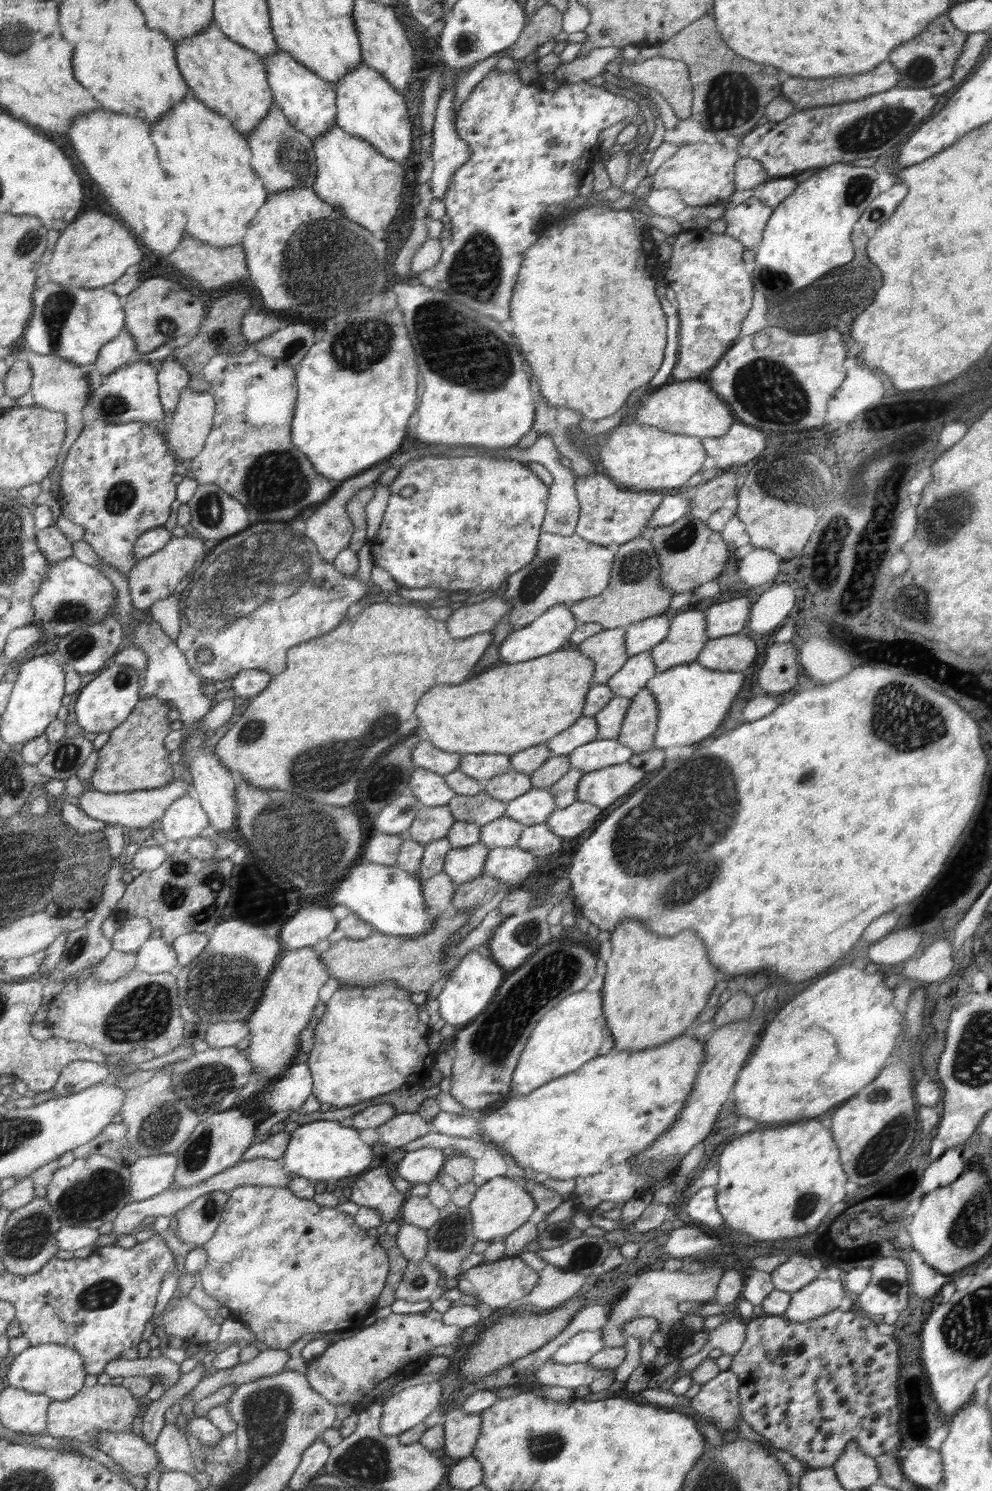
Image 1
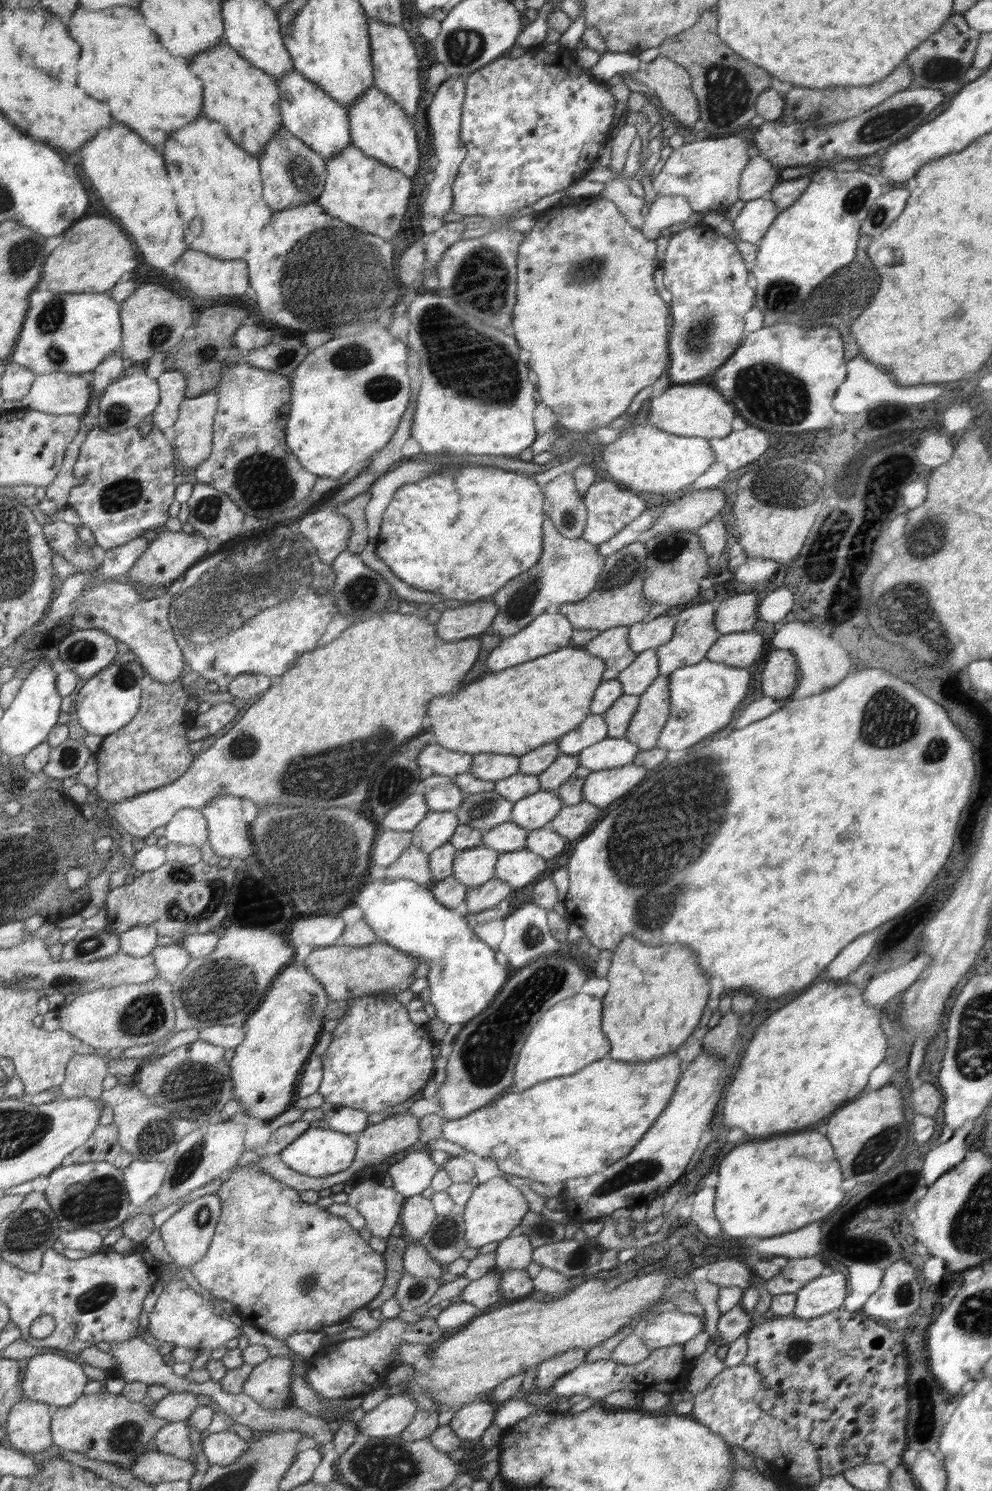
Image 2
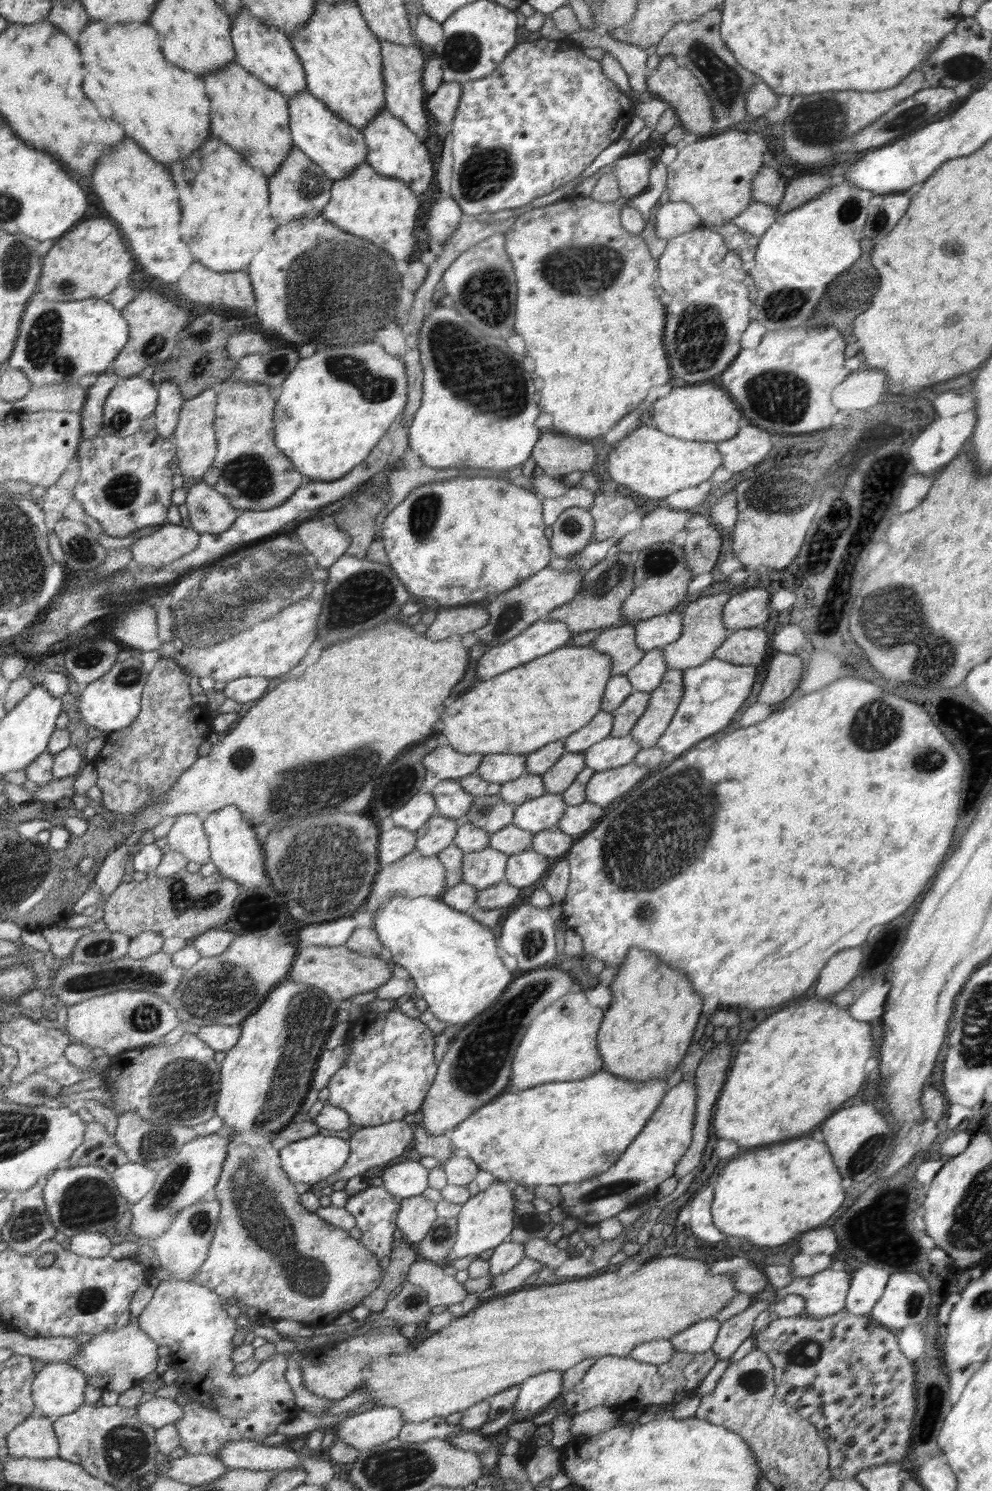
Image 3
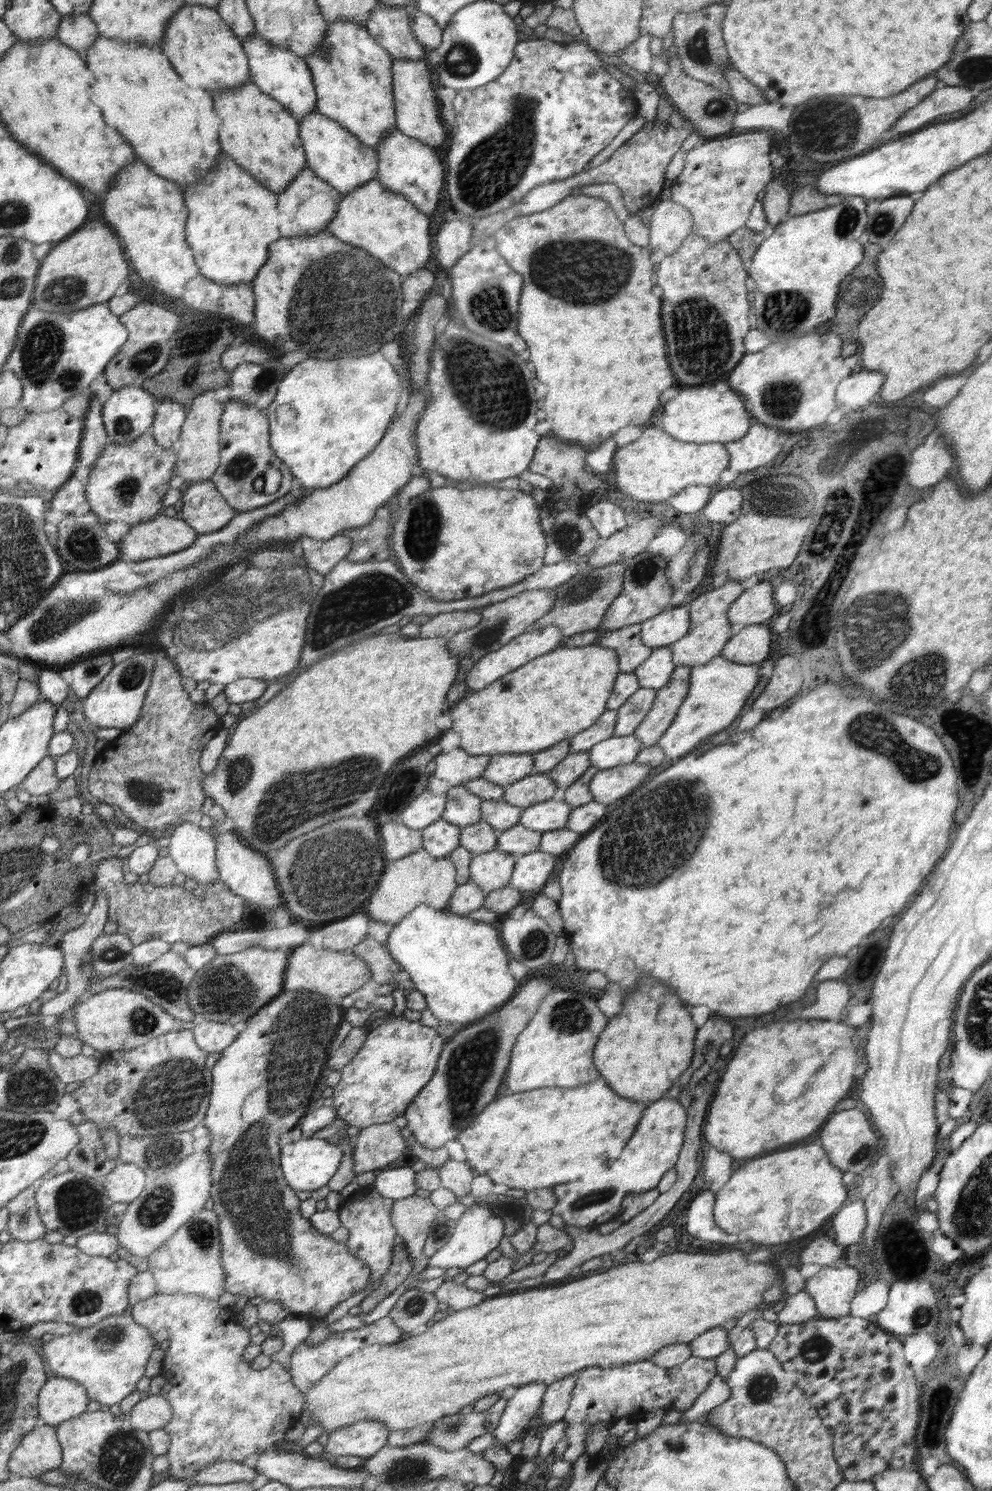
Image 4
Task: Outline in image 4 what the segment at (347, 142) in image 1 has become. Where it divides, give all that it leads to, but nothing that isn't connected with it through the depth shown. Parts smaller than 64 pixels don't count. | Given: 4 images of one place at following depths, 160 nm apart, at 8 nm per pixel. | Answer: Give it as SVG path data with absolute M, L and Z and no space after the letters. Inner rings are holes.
M373 178L358 189L342 196L339 210L331 218L327 229L339 239L351 245L366 249L374 258L384 263L389 269L404 276L415 273L418 268L430 260L430 232L428 218L413 205L403 194L389 191Z

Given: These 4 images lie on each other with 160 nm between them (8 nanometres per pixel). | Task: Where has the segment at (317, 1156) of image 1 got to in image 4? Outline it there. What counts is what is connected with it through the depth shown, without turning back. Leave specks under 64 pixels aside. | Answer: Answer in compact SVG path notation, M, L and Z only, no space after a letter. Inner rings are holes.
M308 1137L283 1148L282 1165L293 1189L308 1195L312 1190L330 1184L341 1166L342 1150L328 1139Z

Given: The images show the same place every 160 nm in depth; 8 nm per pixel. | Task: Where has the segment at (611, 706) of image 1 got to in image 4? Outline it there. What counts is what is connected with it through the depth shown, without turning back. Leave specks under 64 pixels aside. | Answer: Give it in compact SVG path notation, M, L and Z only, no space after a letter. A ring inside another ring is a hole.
M640 687L620 708L617 708L617 719L613 736L633 734L642 719L653 705L657 689Z

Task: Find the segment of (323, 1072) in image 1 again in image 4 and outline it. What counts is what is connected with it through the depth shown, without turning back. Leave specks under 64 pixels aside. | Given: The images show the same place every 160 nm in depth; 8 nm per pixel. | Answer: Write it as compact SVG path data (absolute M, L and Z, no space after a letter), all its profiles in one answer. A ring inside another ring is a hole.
M402 1015L390 1017L368 1031L368 1038L356 1057L340 1070L341 1079L328 1101L336 1110L338 1119L361 1129L404 1116L408 1106L434 1076L444 1046L444 1038L438 1034L437 1028L424 1026L419 1021L410 1022Z

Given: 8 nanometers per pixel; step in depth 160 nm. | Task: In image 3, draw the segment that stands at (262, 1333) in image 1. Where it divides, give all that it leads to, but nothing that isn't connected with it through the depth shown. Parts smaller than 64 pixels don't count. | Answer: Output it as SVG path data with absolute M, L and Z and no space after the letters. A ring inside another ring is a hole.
M284 980L280 982L280 986L276 986L276 990L272 990L272 994L268 995L266 1001L260 1006L256 1013L252 1014L241 1024L241 1036L238 1043L232 1049L226 1052L226 1057L221 1063L221 1090L219 1093L219 1105L216 1106L216 1116L219 1116L224 1125L233 1128L233 1135L230 1144L227 1148L226 1160L224 1161L219 1182L215 1186L215 1194L217 1201L221 1204L219 1212L219 1221L216 1225L213 1239L210 1245L210 1250L206 1261L204 1261L199 1269L195 1272L193 1280L200 1283L202 1286L208 1287L210 1290L220 1294L221 1297L227 1298L234 1296L250 1307L255 1307L260 1313L261 1319L266 1320L295 1320L303 1325L322 1327L334 1322L342 1312L350 1312L354 1306L360 1304L360 1300L368 1297L379 1288L380 1278L382 1278L382 1270L378 1264L378 1258L374 1258L374 1254L368 1251L367 1248L362 1248L362 1243L350 1237L350 1233L342 1230L340 1227L334 1226L332 1223L320 1218L314 1211L309 1211L300 1204L300 1194L294 1190L291 1178L280 1168L280 1159L278 1152L271 1145L270 1136L274 1136L279 1130L282 1130L290 1118L300 1110L300 1104L310 1088L310 1080L312 1080L312 1072L315 1072L316 1060L318 1054L332 1030L332 1018L328 1014L330 1006L330 997L328 997L320 988L310 984L302 984L302 982L294 982L294 980Z

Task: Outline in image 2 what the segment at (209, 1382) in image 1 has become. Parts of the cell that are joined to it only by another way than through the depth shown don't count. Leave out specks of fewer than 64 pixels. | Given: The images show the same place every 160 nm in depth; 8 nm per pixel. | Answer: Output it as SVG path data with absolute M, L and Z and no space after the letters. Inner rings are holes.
M190 1391L170 1392L162 1400L152 1403L156 1418L168 1419L169 1422L186 1421L199 1407L198 1394Z

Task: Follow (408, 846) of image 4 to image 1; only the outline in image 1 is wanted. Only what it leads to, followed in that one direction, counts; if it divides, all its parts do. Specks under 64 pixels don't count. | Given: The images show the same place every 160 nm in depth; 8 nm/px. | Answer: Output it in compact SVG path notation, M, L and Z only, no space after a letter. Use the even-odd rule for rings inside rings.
M374 833L365 844L363 856L371 863L393 865L397 862L402 841L400 834Z

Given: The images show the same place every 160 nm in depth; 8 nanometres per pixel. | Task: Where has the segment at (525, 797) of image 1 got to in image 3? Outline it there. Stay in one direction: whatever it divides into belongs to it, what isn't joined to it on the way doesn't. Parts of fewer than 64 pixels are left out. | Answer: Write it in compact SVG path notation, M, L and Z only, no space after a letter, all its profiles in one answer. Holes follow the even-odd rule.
M545 793L516 806L511 822L518 828L535 833L556 826L566 807L561 794Z

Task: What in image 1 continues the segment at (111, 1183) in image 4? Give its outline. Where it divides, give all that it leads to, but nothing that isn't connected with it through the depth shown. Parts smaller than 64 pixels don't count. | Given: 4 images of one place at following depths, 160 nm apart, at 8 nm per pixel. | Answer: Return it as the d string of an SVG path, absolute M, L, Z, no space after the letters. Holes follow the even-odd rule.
M174 1153L137 1158L129 1165L131 1200L155 1197L173 1187L178 1158Z

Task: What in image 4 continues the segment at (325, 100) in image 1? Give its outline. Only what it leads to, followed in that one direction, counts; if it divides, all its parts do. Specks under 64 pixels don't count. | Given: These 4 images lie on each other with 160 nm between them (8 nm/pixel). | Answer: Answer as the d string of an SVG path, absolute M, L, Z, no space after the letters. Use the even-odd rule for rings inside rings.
M312 111L306 117L299 119L299 137L306 148L307 166L316 175L330 183L343 196L360 185L367 184L373 178L378 178L379 156L366 143L357 139L348 129L334 119Z

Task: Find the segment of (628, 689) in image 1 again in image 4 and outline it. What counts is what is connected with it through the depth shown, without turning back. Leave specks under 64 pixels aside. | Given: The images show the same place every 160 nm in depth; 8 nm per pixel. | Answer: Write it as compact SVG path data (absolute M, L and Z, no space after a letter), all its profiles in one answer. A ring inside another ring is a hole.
M661 647L634 670L638 684L642 688L663 689L671 680L671 674L675 672L672 661L672 651L669 647Z

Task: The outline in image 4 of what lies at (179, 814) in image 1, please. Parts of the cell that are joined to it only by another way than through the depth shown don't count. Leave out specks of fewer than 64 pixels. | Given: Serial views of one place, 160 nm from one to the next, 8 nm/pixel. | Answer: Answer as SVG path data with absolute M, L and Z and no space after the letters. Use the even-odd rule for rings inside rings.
M197 819L176 825L170 834L170 843L167 847L168 855L172 857L179 873L185 874L188 879L194 878L198 884L203 885L219 879L218 863L215 861L218 844L210 831L199 825Z

